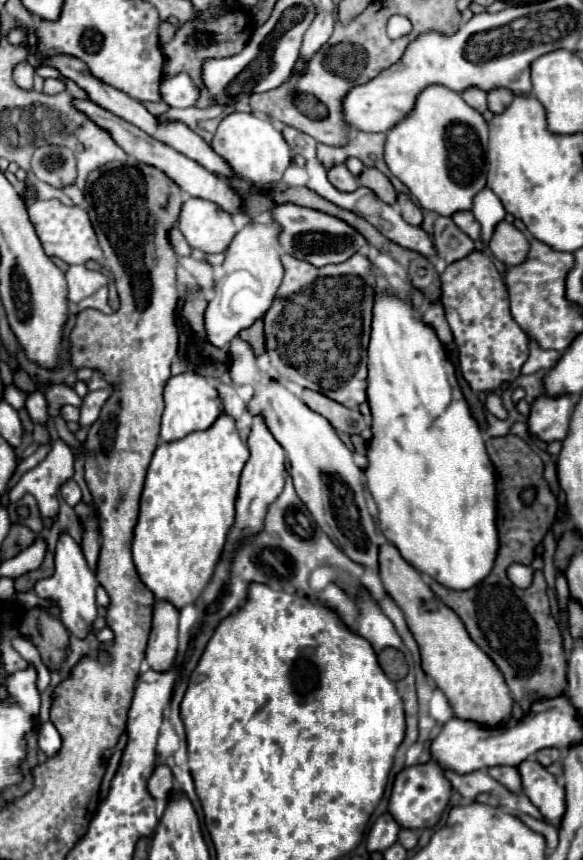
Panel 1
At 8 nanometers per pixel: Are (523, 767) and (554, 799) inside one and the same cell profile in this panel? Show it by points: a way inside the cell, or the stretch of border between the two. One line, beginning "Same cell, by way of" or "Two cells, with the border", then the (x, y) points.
Same cell, by way of (541, 772), (548, 781)

